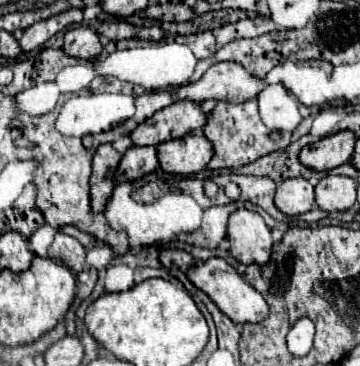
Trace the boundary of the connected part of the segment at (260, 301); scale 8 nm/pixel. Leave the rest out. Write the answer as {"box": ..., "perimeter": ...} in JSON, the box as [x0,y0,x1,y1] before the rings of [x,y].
{"box":[187,258,269,324],"perimeter":[[[209,258],[205,262],[199,262],[195,266],[191,266],[187,270],[187,278],[199,288],[203,290],[215,304],[217,308],[229,316],[233,322],[237,324],[245,324],[245,322],[261,322],[267,318],[269,314],[269,306],[265,302],[265,298],[231,266],[227,264],[223,258]]]}

